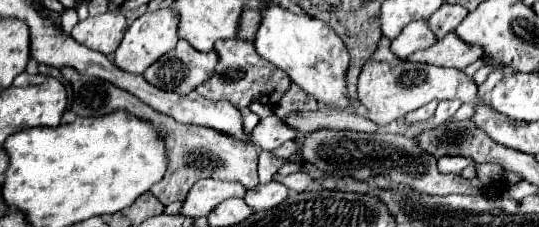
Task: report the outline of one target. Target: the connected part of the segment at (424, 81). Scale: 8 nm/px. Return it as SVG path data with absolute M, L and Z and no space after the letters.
M381 38L375 54L367 60L359 74L357 84L357 98L367 108L367 118L373 120L377 126L387 126L393 120L403 118L407 112L425 106L427 102L435 100L453 100L459 98L461 102L475 102L477 100L477 86L463 70L455 68L439 68L429 64L413 64L407 60L399 60L389 50L389 40Z

